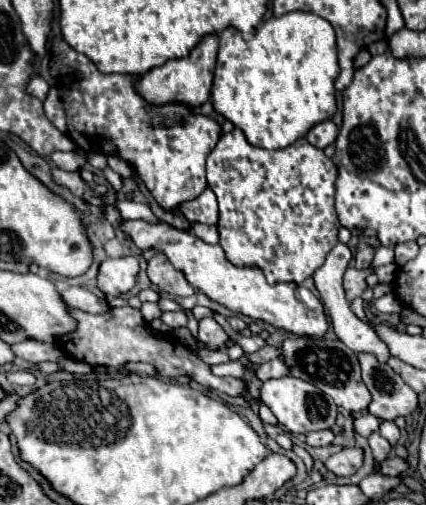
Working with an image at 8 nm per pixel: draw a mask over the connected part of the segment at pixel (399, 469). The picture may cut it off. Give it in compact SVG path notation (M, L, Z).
M392 456L392 458L384 460L382 468L380 468L380 472L386 474L386 476L400 476L406 470L408 470L408 462L404 458L398 458L398 456Z

